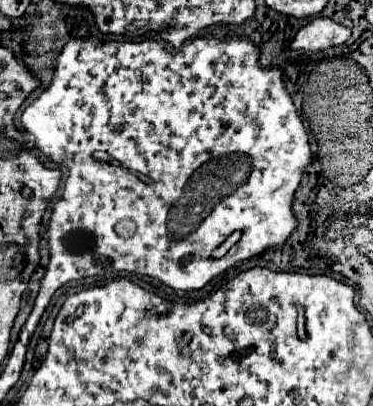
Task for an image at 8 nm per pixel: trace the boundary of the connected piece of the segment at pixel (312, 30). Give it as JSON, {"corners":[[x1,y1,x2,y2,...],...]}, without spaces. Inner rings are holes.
{"corners":[[315,18,297,32,289,48,317,52,331,46,343,45,350,36,350,29,334,22,331,18]]}

